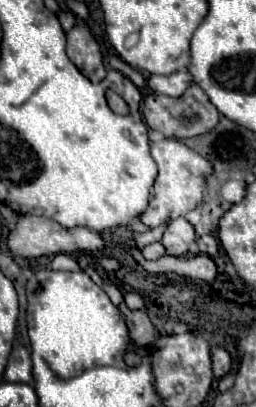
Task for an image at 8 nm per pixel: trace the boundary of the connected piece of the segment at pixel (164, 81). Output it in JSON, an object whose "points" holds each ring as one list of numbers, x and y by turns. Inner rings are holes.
{"points":[[178,70,174,74,168,76,158,76,152,74,148,78,148,86,156,92,156,94,166,94,166,96,182,96,184,90,188,88,188,84,192,84,192,76,188,74,188,70]]}

